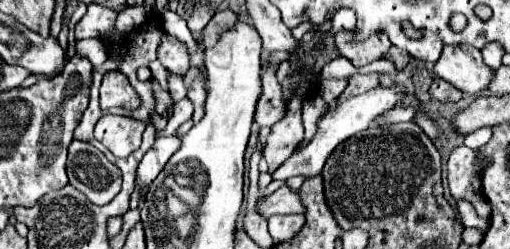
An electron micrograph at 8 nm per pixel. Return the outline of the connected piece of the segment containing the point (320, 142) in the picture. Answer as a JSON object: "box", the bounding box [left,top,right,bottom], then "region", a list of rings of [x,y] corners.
{"box":[273,85,405,179],"region":[[[403,85],[377,87],[377,89],[371,89],[371,91],[363,93],[363,95],[359,95],[359,97],[333,103],[331,109],[329,109],[329,113],[319,121],[319,131],[315,133],[315,137],[311,139],[311,143],[307,147],[303,147],[301,151],[293,153],[277,171],[273,171],[273,179],[289,179],[289,177],[295,177],[295,175],[303,175],[303,177],[317,175],[323,169],[327,157],[333,153],[333,149],[341,141],[345,141],[345,139],[353,137],[355,133],[367,129],[375,117],[379,117],[381,113],[385,113],[385,111],[393,109],[395,105],[399,105],[401,99],[403,99],[403,93],[405,93]]]}

